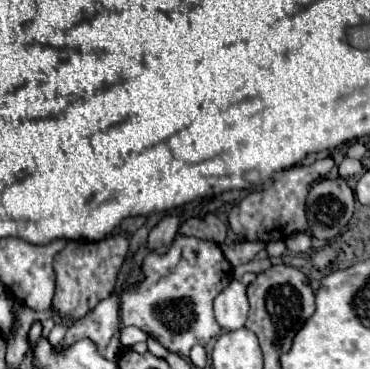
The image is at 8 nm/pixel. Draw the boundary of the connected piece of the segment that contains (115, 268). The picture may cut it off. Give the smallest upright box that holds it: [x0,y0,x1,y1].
[51,235,129,321]

